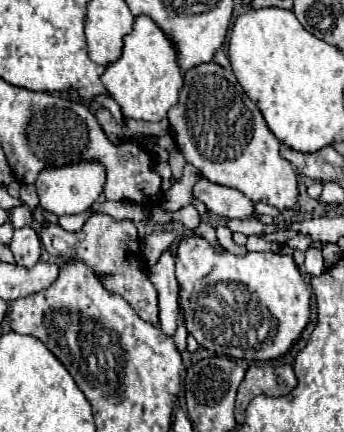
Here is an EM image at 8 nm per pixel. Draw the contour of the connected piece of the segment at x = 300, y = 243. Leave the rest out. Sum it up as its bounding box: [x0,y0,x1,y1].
[287,234,323,252]

